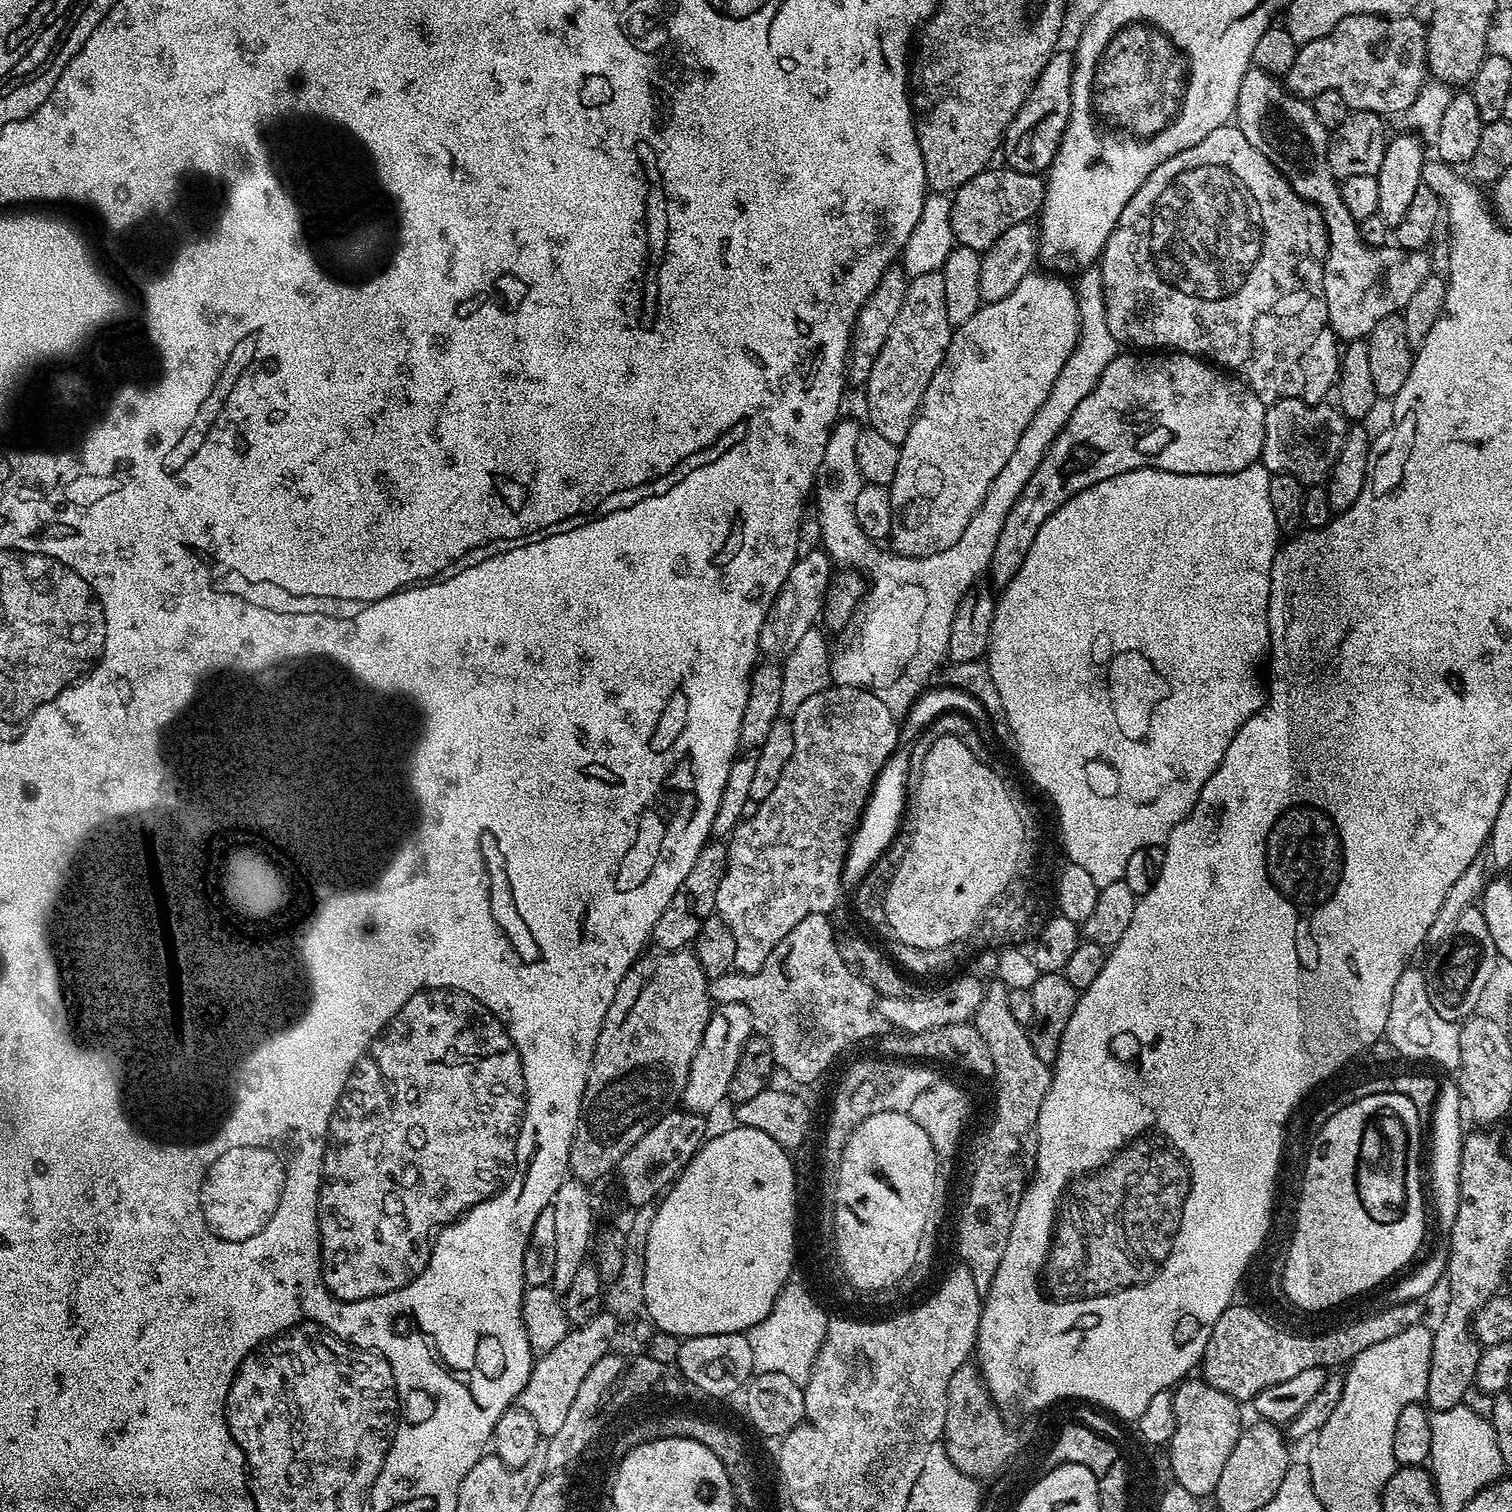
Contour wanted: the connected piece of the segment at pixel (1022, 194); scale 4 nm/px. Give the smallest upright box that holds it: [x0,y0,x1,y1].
[950,166,1046,254]

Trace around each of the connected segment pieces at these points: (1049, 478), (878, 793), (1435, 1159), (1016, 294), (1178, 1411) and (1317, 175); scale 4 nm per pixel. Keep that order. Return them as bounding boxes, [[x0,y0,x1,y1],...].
[[986,350,1266,589],[841,686,996,891],[1428,1078,1465,1230],[890,270,1080,557],[1166,1379,1241,1498],[1234,66,1433,342]]

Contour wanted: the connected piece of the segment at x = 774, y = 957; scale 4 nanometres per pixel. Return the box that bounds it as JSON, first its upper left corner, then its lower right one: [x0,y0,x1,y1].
[708,914,882,1084]

